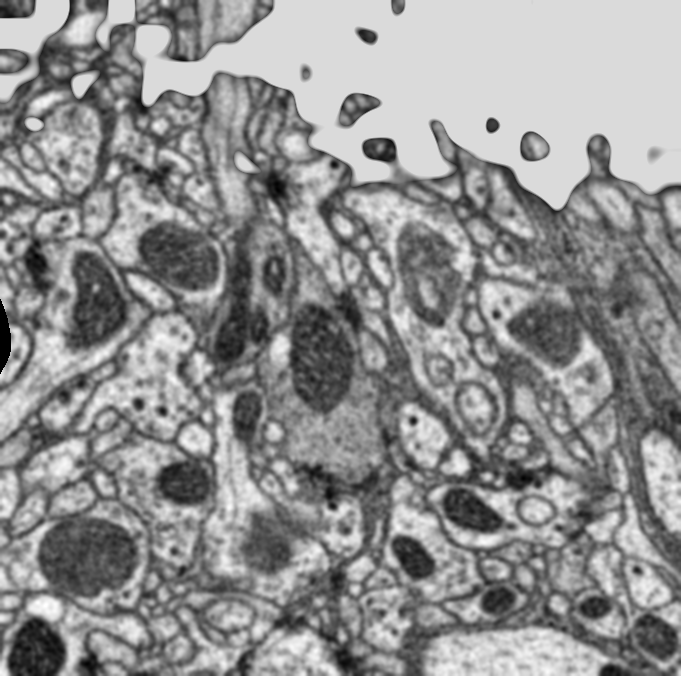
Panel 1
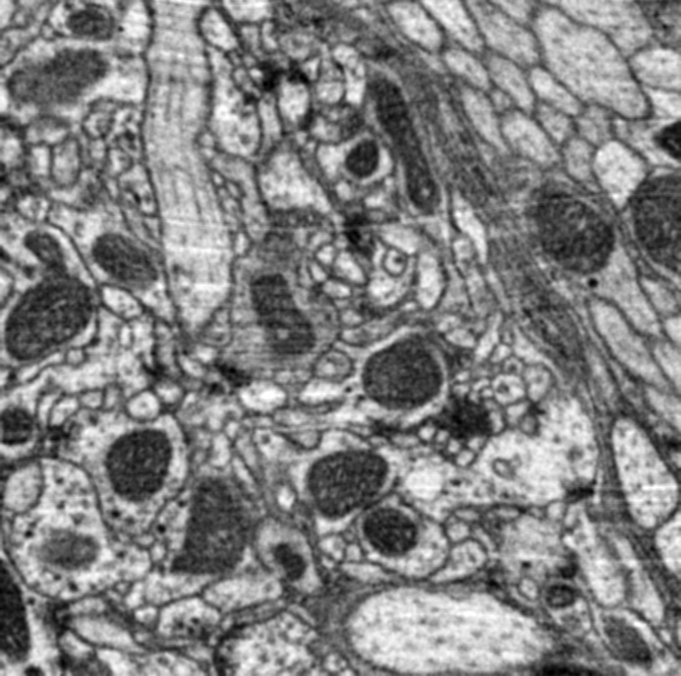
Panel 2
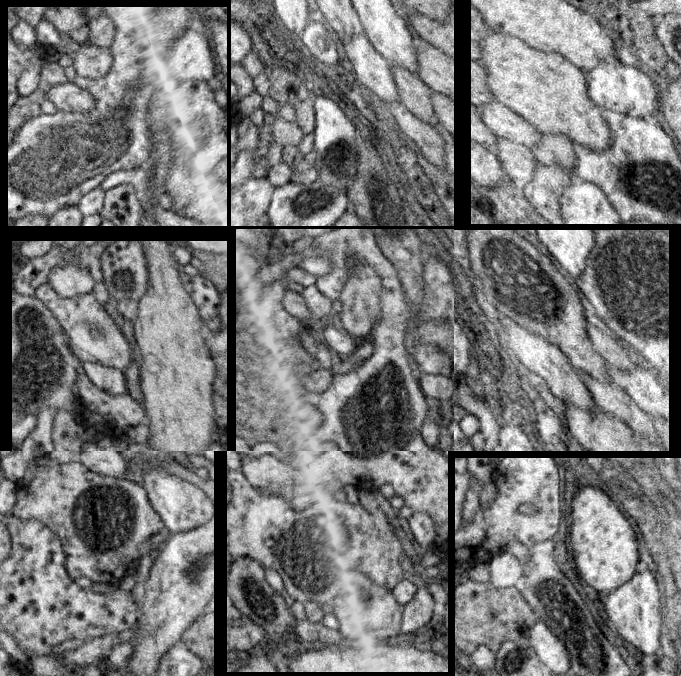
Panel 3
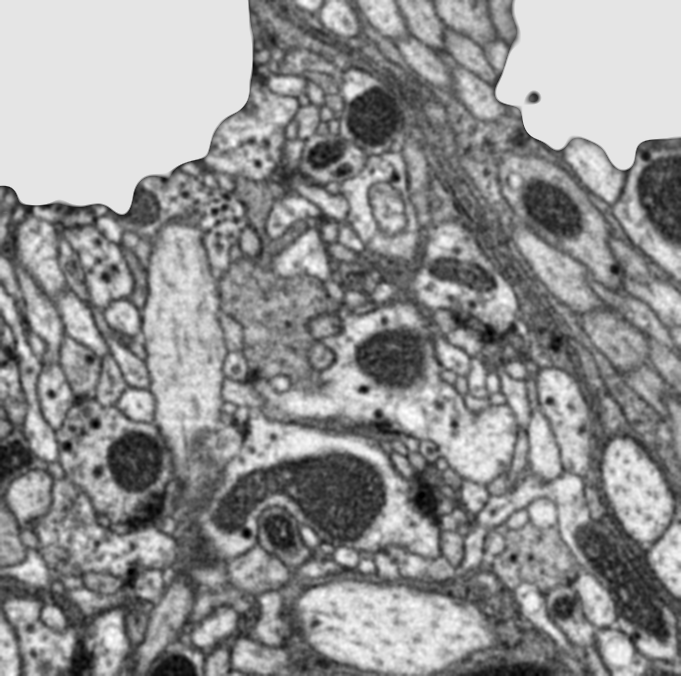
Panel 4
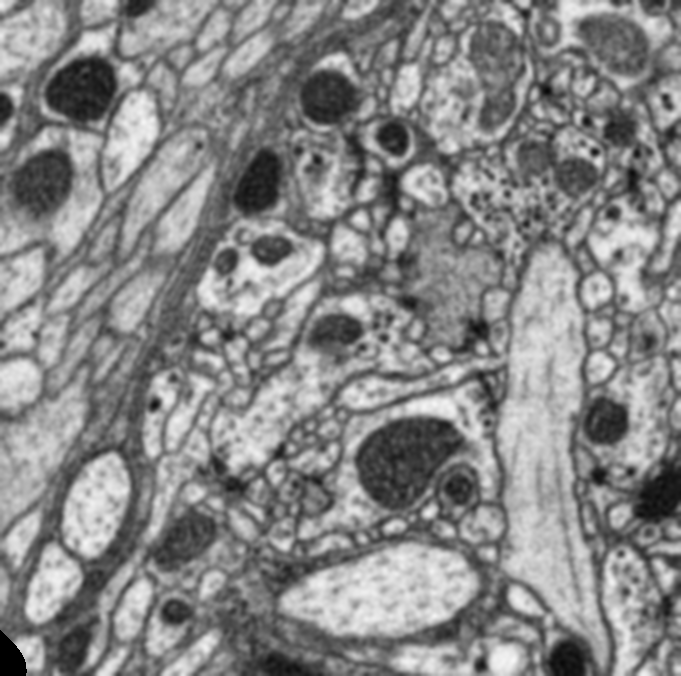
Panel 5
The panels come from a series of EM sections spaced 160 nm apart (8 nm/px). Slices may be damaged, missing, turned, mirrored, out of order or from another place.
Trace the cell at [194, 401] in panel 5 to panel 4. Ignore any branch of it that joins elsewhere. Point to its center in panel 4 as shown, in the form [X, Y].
[545, 457]

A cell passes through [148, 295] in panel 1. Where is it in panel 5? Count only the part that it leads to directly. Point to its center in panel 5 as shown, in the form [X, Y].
[595, 291]

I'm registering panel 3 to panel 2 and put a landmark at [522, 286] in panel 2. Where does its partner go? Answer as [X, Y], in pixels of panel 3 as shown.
[479, 338]

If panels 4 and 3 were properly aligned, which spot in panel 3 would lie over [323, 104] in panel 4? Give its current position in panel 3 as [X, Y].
[296, 150]

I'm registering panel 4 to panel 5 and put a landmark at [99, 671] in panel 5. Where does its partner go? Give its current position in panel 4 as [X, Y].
[640, 668]

